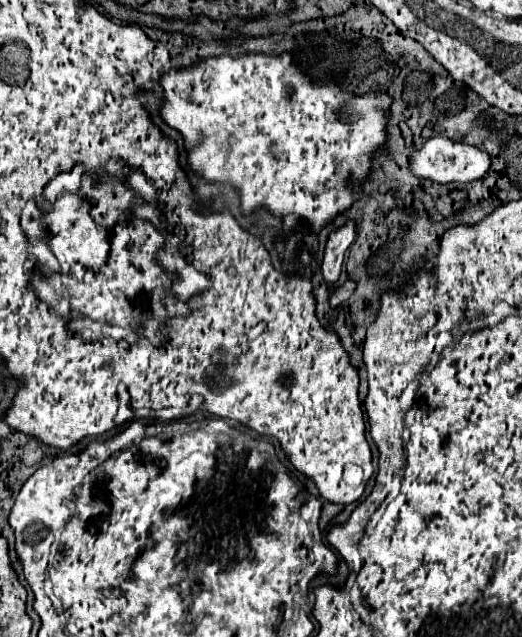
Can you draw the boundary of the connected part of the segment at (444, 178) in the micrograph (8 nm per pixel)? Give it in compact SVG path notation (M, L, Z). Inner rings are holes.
M433 137L423 143L421 151L413 149L413 153L409 155L409 167L415 175L431 179L435 183L473 183L487 175L487 171L491 169L491 157L473 145L459 143L447 137Z

